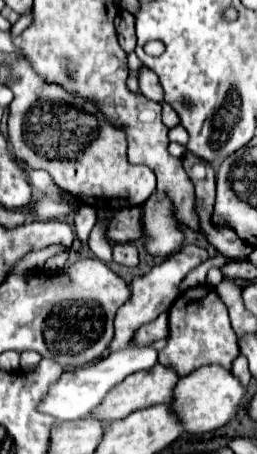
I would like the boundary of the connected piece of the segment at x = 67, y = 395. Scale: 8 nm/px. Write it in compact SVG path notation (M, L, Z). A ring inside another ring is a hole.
M130 345L122 351L110 353L108 357L100 359L96 365L64 371L62 379L54 387L50 387L50 395L46 395L46 399L42 401L42 411L46 411L48 415L54 415L58 421L74 421L74 419L88 417L104 401L104 397L126 379L126 375L132 375L142 369L150 369L156 363L158 363L156 349Z

